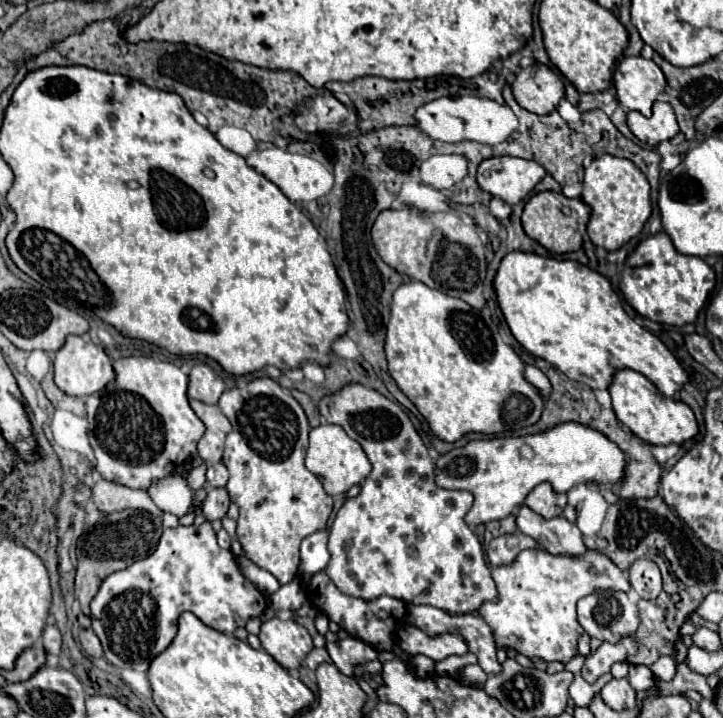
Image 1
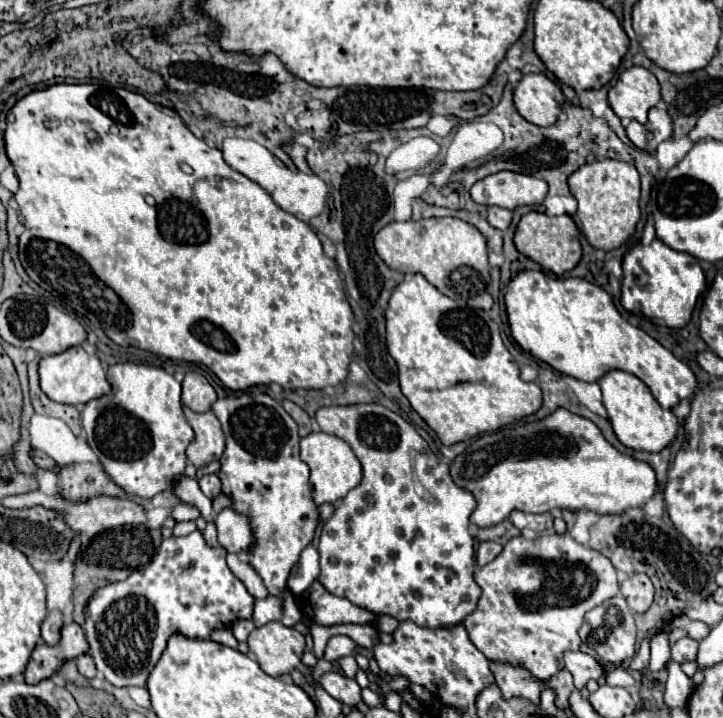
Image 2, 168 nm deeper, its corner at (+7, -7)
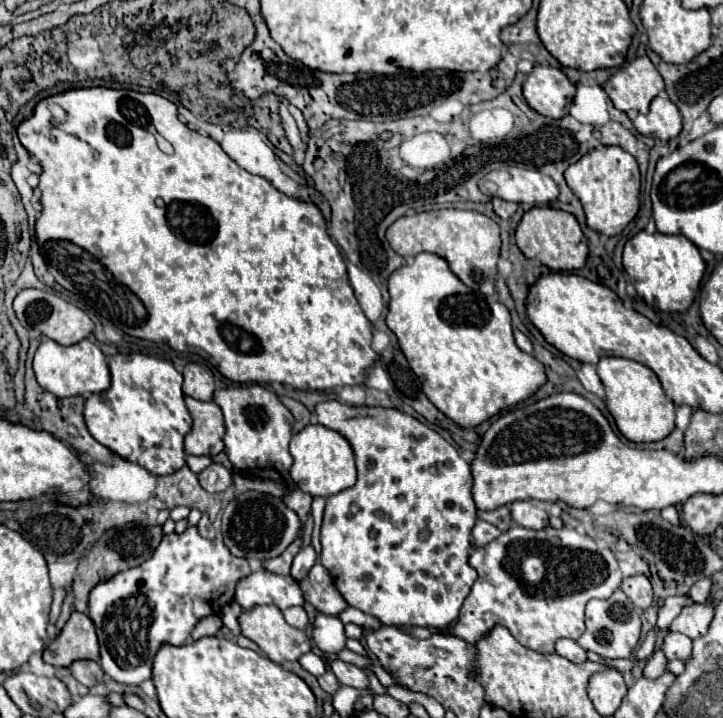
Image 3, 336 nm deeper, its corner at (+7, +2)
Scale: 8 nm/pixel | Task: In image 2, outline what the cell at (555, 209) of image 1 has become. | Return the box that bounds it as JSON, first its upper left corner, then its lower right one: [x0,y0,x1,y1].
[515,211,581,275]

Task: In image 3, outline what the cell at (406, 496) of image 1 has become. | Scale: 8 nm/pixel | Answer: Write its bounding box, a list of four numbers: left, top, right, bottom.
[315,400,477,628]

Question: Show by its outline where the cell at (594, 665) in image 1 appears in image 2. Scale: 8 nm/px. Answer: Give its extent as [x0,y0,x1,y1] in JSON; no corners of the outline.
[565,651,603,689]

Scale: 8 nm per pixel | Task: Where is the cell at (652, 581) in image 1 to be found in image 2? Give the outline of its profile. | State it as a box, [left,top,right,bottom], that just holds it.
[621,573,653,613]

